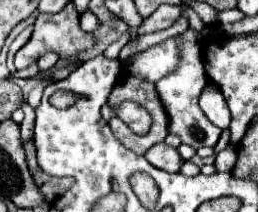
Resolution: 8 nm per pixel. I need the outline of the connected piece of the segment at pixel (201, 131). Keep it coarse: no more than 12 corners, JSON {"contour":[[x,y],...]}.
{"contour":[[181,34],[181,62],[157,86],[169,134],[195,150],[217,128],[197,100],[207,86],[201,36]]}

